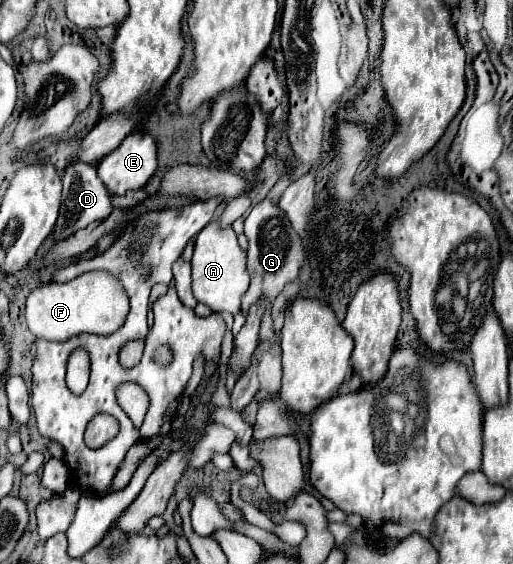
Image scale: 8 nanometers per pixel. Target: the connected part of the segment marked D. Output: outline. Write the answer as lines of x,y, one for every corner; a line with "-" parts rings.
72,162
66,166
64,176
62,176
62,202
60,202
60,216
54,228
54,238
64,240
72,236
74,232
88,228
92,222
104,222
112,214
112,204
110,204
110,192
106,184
98,178
96,164
86,164
86,162

